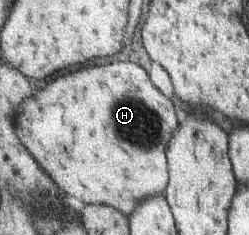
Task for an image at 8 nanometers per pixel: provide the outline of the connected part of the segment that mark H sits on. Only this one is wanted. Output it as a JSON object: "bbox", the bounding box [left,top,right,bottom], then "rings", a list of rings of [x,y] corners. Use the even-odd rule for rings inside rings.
{"bbox":[16,61,180,217],"rings":[[[131,61],[83,67],[59,76],[33,97],[24,99],[16,109],[16,132],[40,166],[72,200],[82,205],[110,205],[131,217],[145,198],[165,194],[170,180],[167,147],[180,123],[173,101],[159,89],[149,73]]]}

